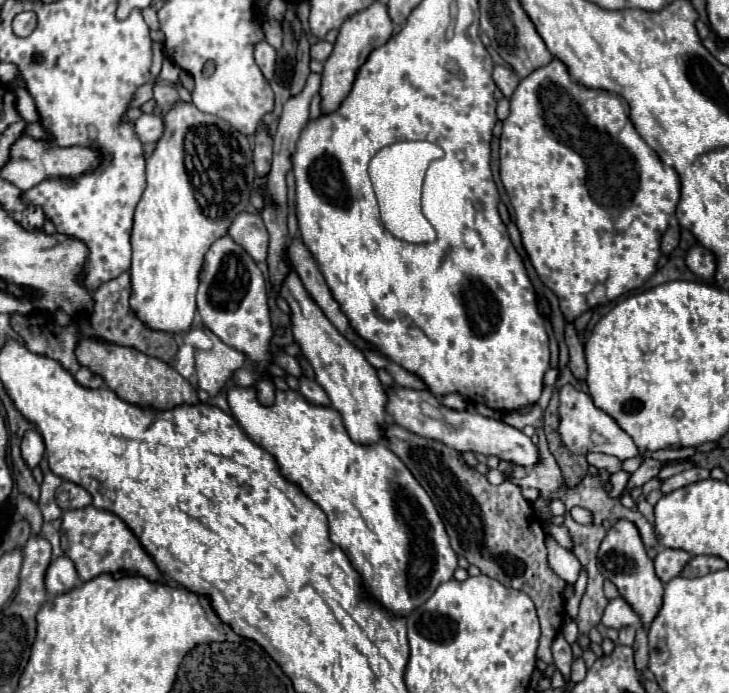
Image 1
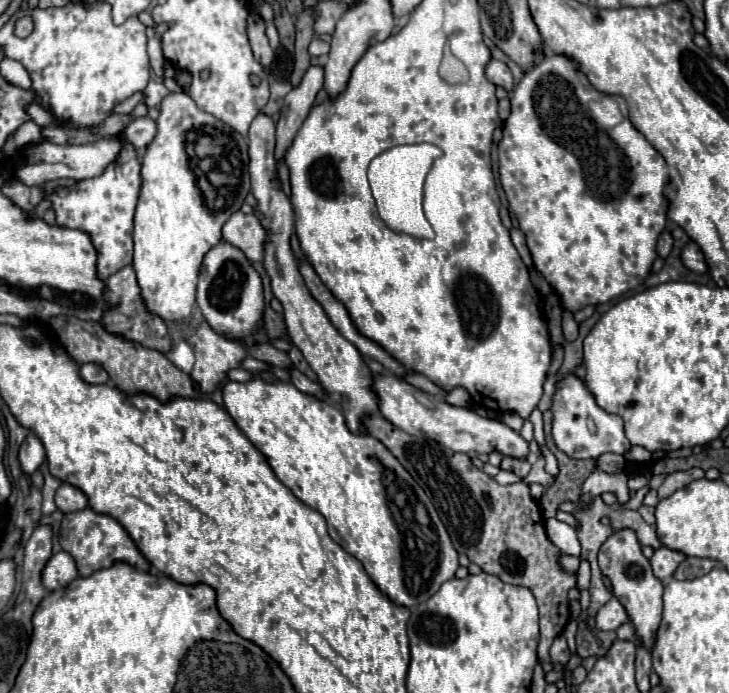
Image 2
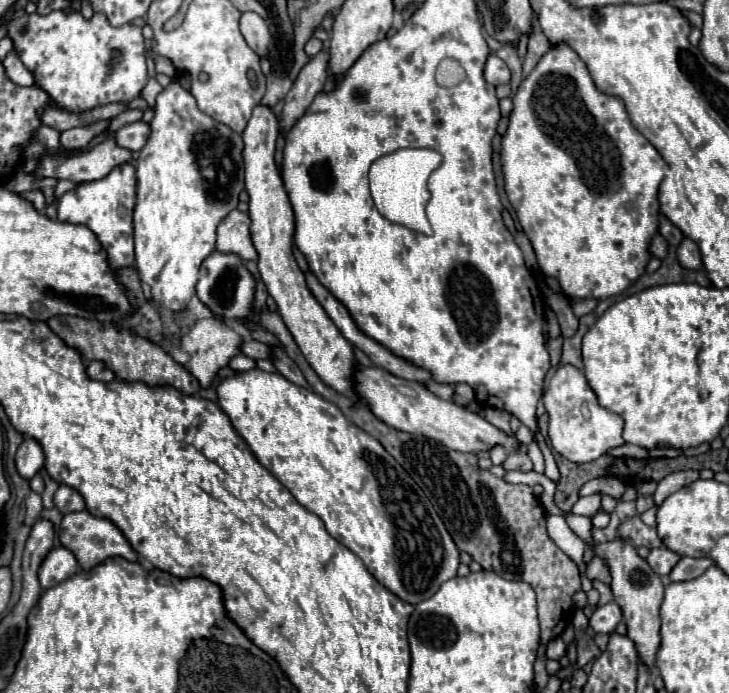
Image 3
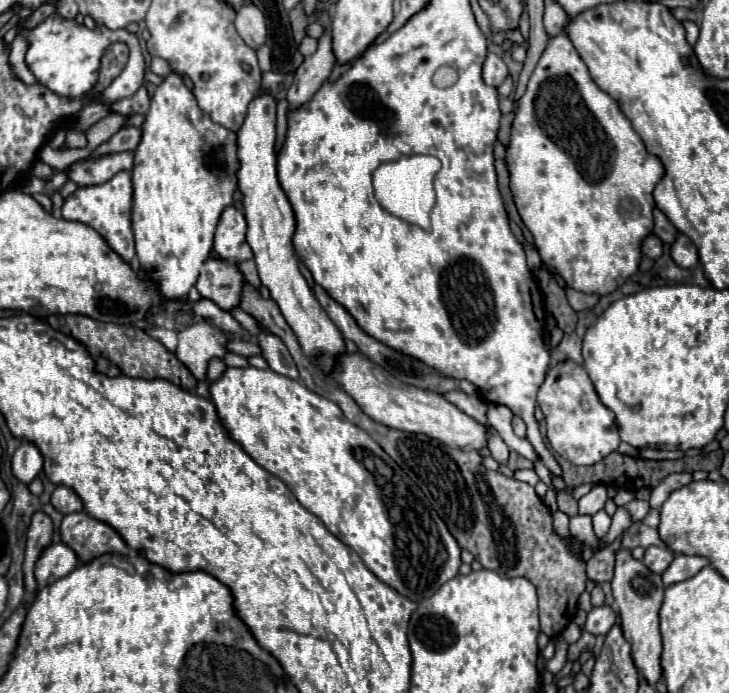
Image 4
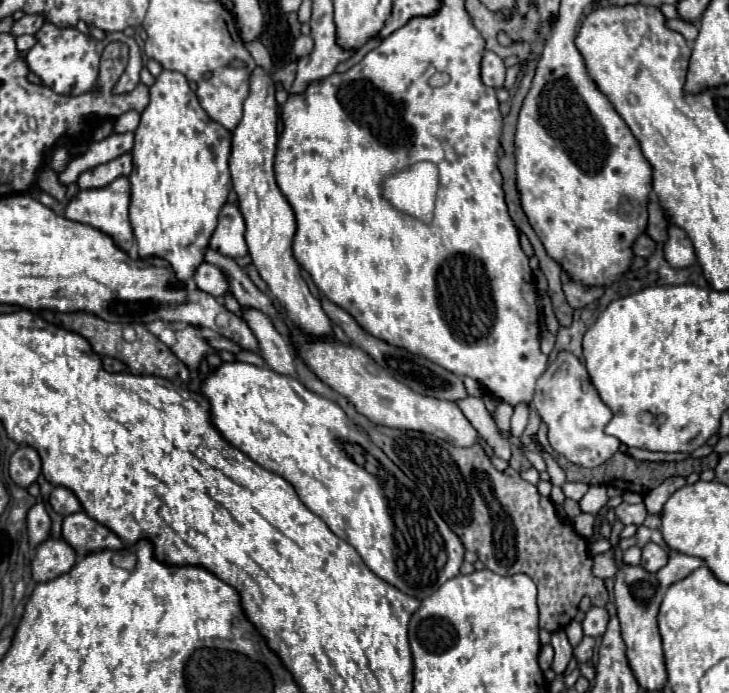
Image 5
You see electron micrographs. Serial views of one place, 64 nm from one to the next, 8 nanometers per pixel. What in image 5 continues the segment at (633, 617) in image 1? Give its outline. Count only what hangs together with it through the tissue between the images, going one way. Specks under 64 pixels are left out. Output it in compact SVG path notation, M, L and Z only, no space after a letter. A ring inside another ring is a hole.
M592 606L592 608L586 612L586 618L584 618L584 622L582 622L584 634L586 634L586 636L602 636L602 634L606 632L608 620L610 620L610 614L608 614L606 608Z

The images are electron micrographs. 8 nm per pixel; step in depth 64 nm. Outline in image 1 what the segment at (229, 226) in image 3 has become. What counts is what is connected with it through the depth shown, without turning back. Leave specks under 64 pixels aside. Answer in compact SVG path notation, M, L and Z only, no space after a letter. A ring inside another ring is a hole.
M242 212L242 214L236 216L236 220L232 222L232 228L228 230L228 234L230 234L256 262L264 262L264 260L266 260L266 252L268 252L268 230L264 228L264 222L260 220L258 214Z

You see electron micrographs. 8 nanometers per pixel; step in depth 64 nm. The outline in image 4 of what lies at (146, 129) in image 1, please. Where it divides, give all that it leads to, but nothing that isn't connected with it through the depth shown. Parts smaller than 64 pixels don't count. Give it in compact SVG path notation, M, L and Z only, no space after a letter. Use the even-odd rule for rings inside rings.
M124 126L108 142L98 146L92 156L102 156L102 154L108 154L108 152L124 152L124 150L134 152L140 144L140 138L142 138L142 128Z

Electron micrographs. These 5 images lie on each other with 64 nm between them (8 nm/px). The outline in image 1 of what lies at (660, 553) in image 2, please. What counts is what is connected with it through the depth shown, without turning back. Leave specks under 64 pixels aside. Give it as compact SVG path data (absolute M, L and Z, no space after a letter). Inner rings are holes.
M662 550L656 560L654 560L654 566L656 566L656 574L658 578L666 584L670 582L672 578L676 578L682 568L688 564L692 556L686 552L686 550Z

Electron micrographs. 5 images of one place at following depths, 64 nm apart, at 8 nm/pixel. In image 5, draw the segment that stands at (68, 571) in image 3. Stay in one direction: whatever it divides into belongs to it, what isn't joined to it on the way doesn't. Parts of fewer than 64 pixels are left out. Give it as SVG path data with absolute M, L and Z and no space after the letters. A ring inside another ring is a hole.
M48 538L36 548L36 556L32 560L32 578L36 584L54 580L62 576L76 564L76 552L62 538Z

